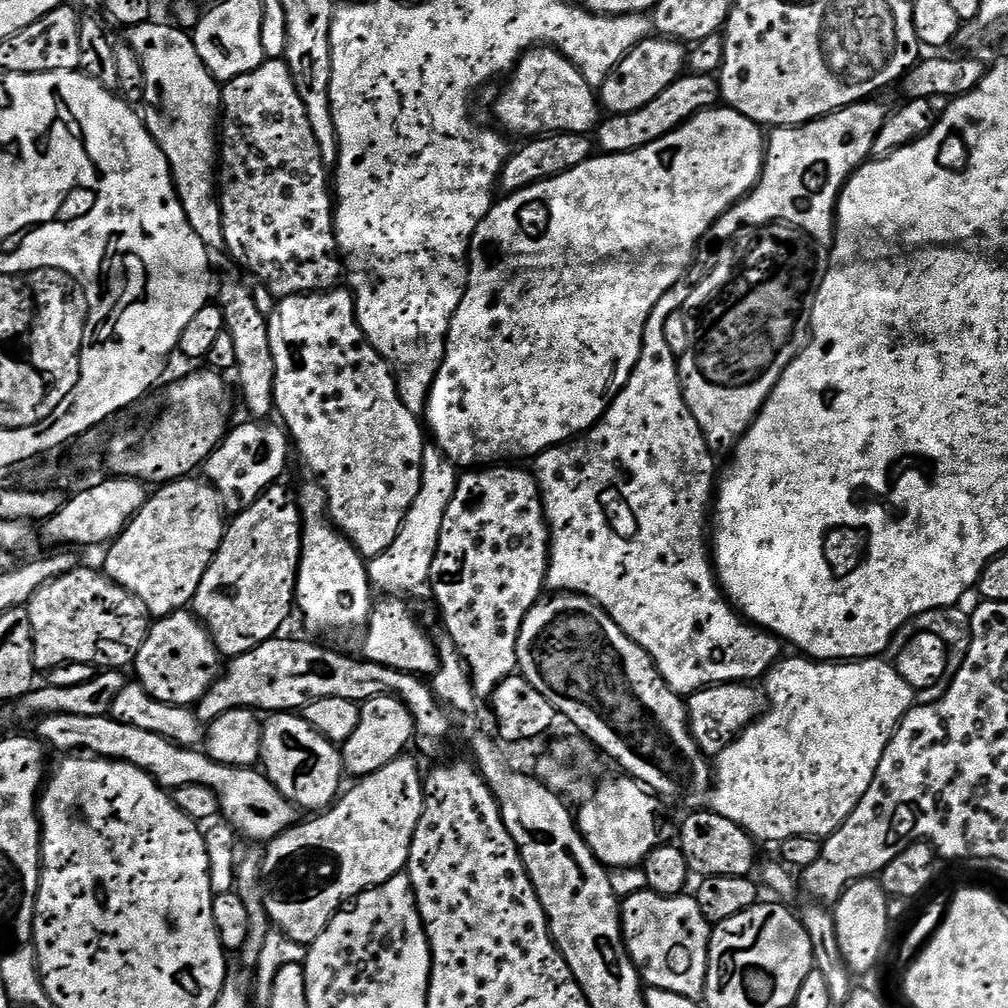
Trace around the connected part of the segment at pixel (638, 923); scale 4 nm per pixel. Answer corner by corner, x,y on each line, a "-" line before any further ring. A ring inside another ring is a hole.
647,890
632,892
628,897
623,897
620,905
620,921
630,958
640,972
641,981
648,988
670,990
674,994
682,994
682,998
703,1001
712,928
708,919
702,914
702,909
698,907
695,895
663,896

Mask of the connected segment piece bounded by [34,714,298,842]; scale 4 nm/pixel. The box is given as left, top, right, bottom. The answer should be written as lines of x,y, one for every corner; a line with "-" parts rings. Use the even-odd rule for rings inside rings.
54,714
53,716
42,716
35,721
35,739
49,749
57,748
60,754
87,754
92,758
102,760
121,760
127,764
138,766
150,778
154,778
157,784
165,790
175,790
178,786
206,786
218,794
220,803
220,816
226,821
233,831
244,836
248,840
261,840
267,842
280,836
286,829
291,828
298,820
298,809
295,804
281,794
276,787
268,780
263,771
251,768
235,768
229,764
223,764
213,760
207,751
199,747
184,748
172,740
162,738
158,734
150,734
150,730
138,730
138,726
130,726
126,722
118,722
111,714
107,716
95,716
90,718
87,714

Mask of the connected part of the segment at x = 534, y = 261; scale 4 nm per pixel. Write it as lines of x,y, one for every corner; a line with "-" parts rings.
717,106
699,112
678,130
666,134
666,138
658,138
658,142
650,142
650,146
642,146
642,150
613,156
593,155
582,162
582,166
574,166
574,170
563,172
561,176
500,198
504,200
497,199
472,235
472,244
468,247
468,289
452,319
444,346
444,361
428,395
426,428
431,439
432,436
436,439
440,447
437,449
453,464
468,470
473,466
492,466
497,462
520,462
523,456
535,458
547,448
566,444
593,428
604,417
604,411
616,393
626,386
640,357
646,322
654,306
658,306
658,298
662,298
670,286
685,279
688,267
701,247
700,239
707,237
714,224
760,183
765,151
766,136
761,125
738,114
734,108

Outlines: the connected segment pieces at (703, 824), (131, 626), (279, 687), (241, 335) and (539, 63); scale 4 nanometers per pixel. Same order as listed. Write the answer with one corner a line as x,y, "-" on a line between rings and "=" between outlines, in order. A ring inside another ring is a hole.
711,810
692,812
680,824
680,840
678,846
682,854
686,854
689,873
697,877
705,876
746,876
751,877
757,867
757,841
742,826
730,822
730,818
722,818
722,814
=
78,566
70,574
48,582
26,607
34,638
34,666
38,670
51,670
63,664
94,664
100,670
124,670
127,664
135,665
138,650
142,650
142,642
148,637
150,617
143,602
97,569
95,572
=
273,638
262,642
254,650
241,656
233,656
226,667
212,683
212,688
199,704
195,705
196,717
201,725
207,726
212,721
222,718
230,710
250,708
260,714
274,712
296,712
303,710
310,702
318,698
346,698
355,704
363,705
365,700
377,696
397,696
410,710
416,721
414,733
415,747
436,756
440,752
440,736
451,730
449,713
432,693
432,685
427,679
414,672
387,669
388,680
376,684
372,672
381,671
380,664
373,660
343,656
332,648
323,648
320,644
311,644
308,640
280,640
=
234,282
226,283
218,290
216,300
224,316
227,335
233,340
235,352
235,373
240,380
240,390
251,419
262,422
275,411
273,402
273,352
270,350
267,317
258,311
253,291
=
533,46
520,57
507,80
508,85
501,90
500,97
496,100
496,120
505,133
513,132
516,136
524,136
520,138
539,138
557,132
588,134
602,119
602,105
598,99
597,89
586,82
578,66
571,64
564,55
551,46

